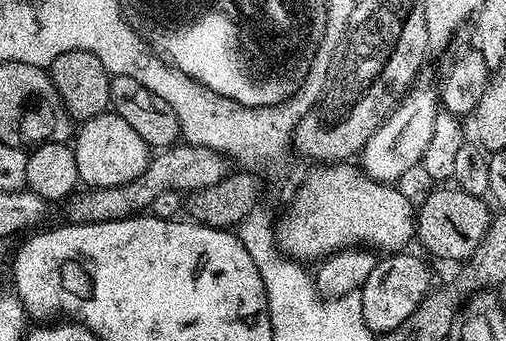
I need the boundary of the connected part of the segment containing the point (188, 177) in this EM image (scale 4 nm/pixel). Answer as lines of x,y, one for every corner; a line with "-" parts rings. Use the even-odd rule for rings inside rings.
175,143
169,149
155,152
151,156
148,167
136,179
126,185
116,187
79,188
70,194
64,202
67,222
75,225
100,223
101,221
119,221
125,217
141,214
153,201
161,199
165,193
182,193
189,195
203,189
218,185
228,175
227,158
223,154
205,149
199,145

